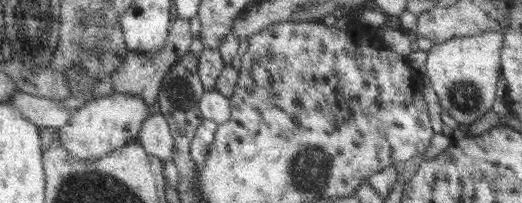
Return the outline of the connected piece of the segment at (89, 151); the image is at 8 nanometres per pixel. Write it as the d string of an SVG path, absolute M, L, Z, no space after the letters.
M115 92L113 95L91 99L82 108L74 110L67 126L61 126L57 130L59 142L76 159L103 158L120 146L135 140L143 129L144 122L154 111L156 108L149 108L144 98L133 95Z

